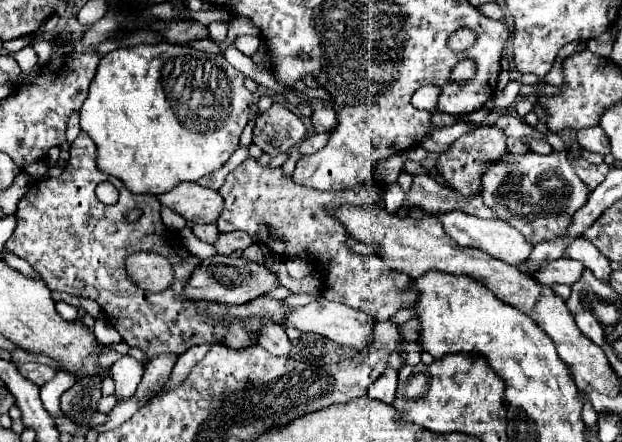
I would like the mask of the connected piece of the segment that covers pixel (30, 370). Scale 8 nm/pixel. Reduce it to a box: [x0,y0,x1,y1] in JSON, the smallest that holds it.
[19,362,57,386]

